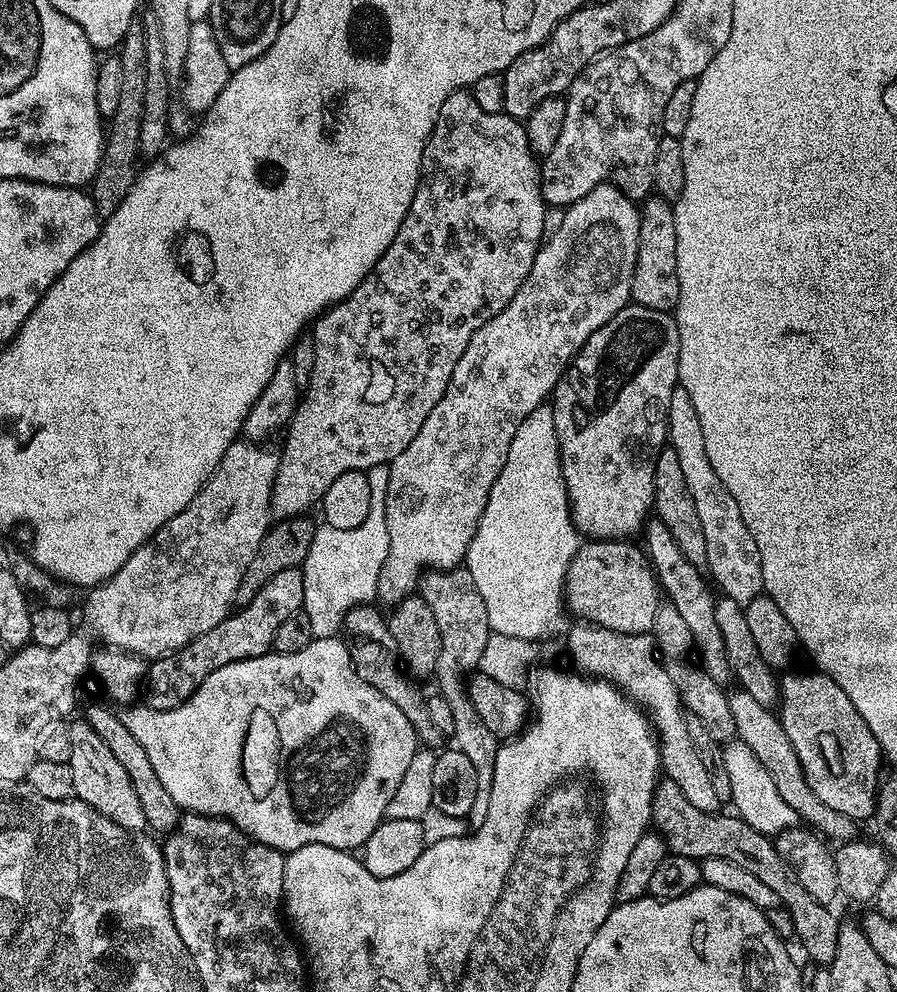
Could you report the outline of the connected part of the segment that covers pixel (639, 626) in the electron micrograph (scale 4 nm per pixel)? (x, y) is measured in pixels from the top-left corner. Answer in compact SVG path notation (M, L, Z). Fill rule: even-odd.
M596 538L585 543L570 562L564 599L567 611L581 621L626 634L651 633L656 627L662 589L643 547L635 548L627 539Z

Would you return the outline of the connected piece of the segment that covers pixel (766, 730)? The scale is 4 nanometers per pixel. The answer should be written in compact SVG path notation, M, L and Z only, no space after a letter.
M736 690L736 693L733 691L728 700L730 712L734 717L737 737L744 744L750 746L754 754L757 754L758 760L769 771L774 786L778 789L778 794L781 794L786 804L793 808L803 821L805 819L804 822L807 825L821 833L829 832L836 839L836 842L853 839L857 835L857 821L851 820L846 814L838 814L838 810L830 810L830 806L826 806L816 797L814 790L808 785L808 779L804 776L802 766L798 762L798 754L794 754L794 748L786 738L777 715L771 709L755 701L748 692L743 690Z

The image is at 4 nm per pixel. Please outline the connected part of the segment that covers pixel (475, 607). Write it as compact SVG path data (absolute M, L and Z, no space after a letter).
M457 566L443 570L428 570L421 575L418 585L418 595L430 606L434 613L434 622L438 622L438 638L440 639L440 657L436 663L434 673L435 679L440 679L439 693L444 695L446 702L450 702L450 711L454 713L454 730L450 733L455 747L460 749L470 763L474 765L474 771L478 773L478 795L474 798L474 806L470 806L470 814L466 817L467 823L473 829L480 828L482 822L486 822L486 814L490 814L490 790L494 782L494 762L496 761L496 750L498 738L490 730L486 730L486 722L478 718L478 710L470 702L466 689L465 677L473 670L479 669L480 659L483 650L486 649L486 642L490 629L486 618L486 602L482 602L482 594L478 594L478 586L474 586L474 578L470 578L470 570L467 566Z

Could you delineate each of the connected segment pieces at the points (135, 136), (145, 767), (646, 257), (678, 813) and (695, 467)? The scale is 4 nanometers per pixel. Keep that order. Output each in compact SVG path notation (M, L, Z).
M133 22L118 45L122 66L122 94L118 98L118 110L114 110L106 128L104 157L100 159L100 168L90 185L90 195L96 207L96 213L101 218L107 218L110 214L114 214L114 210L118 210L118 206L122 206L126 194L132 189L132 184L138 175L136 160L141 159L140 131L144 121L144 99L146 98L145 31L145 25Z
M92 706L84 718L95 733L106 742L106 746L110 747L110 752L121 763L122 768L126 770L126 774L130 775L135 793L138 795L138 802L141 803L145 825L149 829L152 827L160 831L160 834L171 832L182 815L181 809L178 808L170 794L166 793L166 788L162 786L162 782L155 774L150 758L147 757L146 750L138 742L138 738L135 738L130 730L127 730L123 719L108 708Z
M652 194L639 205L638 254L632 279L632 300L650 310L671 313L680 297L678 282L678 230L673 201Z
M664 778L657 783L652 797L652 824L655 831L663 836L669 849L677 856L691 856L693 860L699 861L726 858L726 862L734 862L750 870L750 874L766 882L766 886L778 894L781 905L790 910L797 941L802 944L808 960L816 966L831 964L837 953L839 919L836 920L827 905L818 903L807 893L797 876L792 874L791 866L784 861L782 854L778 854L773 837L754 830L754 826L735 814L724 815L698 810L698 806L692 805L672 780Z
M679 386L670 398L667 443L674 454L678 454L690 498L694 498L694 507L702 521L702 535L706 538L707 571L712 572L711 579L715 587L720 587L719 591L723 595L734 598L734 602L749 604L754 597L764 592L762 558L758 554L758 546L754 546L754 538L750 538L750 530L746 530L746 522L742 522L742 510L738 510L738 502L734 502L730 490L726 490L722 478L714 474L714 466L710 466L710 458L706 455L706 438L702 438L702 422L698 422L690 394L686 394L686 390Z

